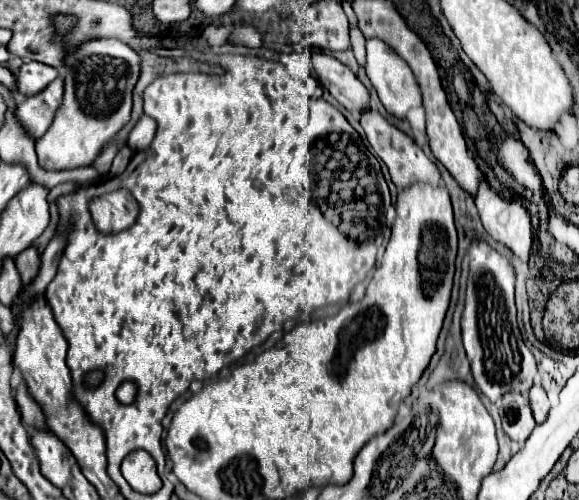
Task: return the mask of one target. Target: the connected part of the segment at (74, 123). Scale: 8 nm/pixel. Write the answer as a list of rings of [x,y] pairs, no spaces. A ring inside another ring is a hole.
[[[115,38],[91,40],[67,56],[63,104],[49,130],[35,144],[39,166],[45,170],[91,166],[103,144],[129,122],[131,92],[139,80],[139,72],[141,54]]]

